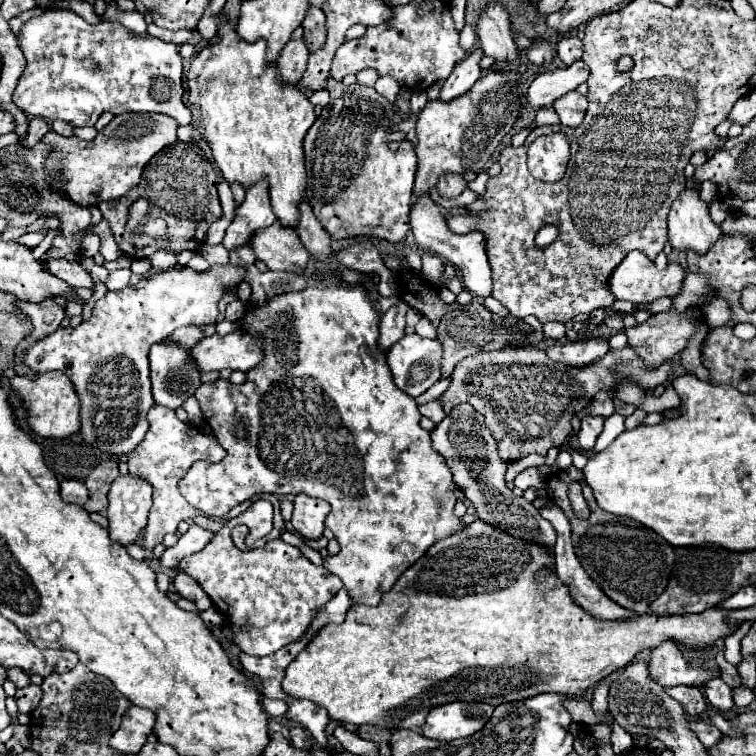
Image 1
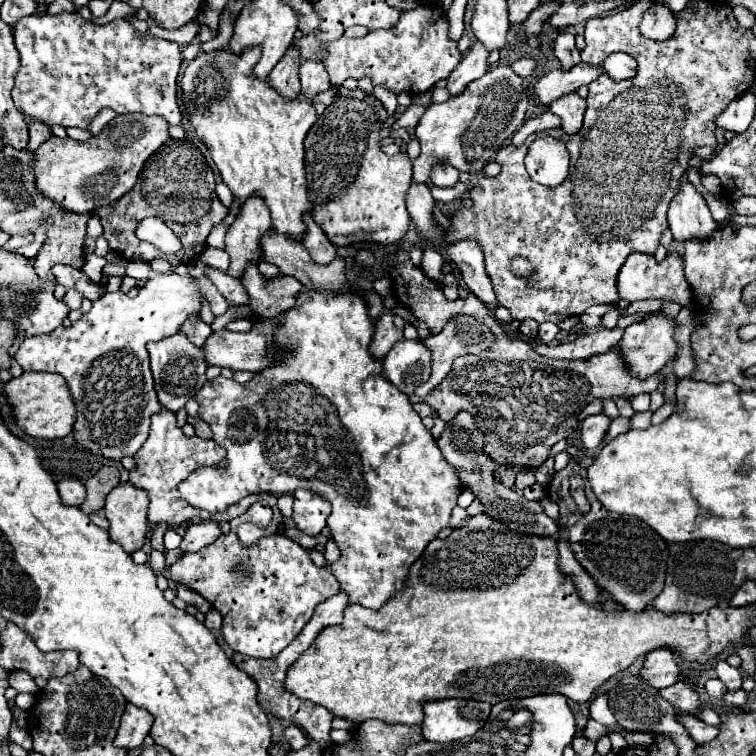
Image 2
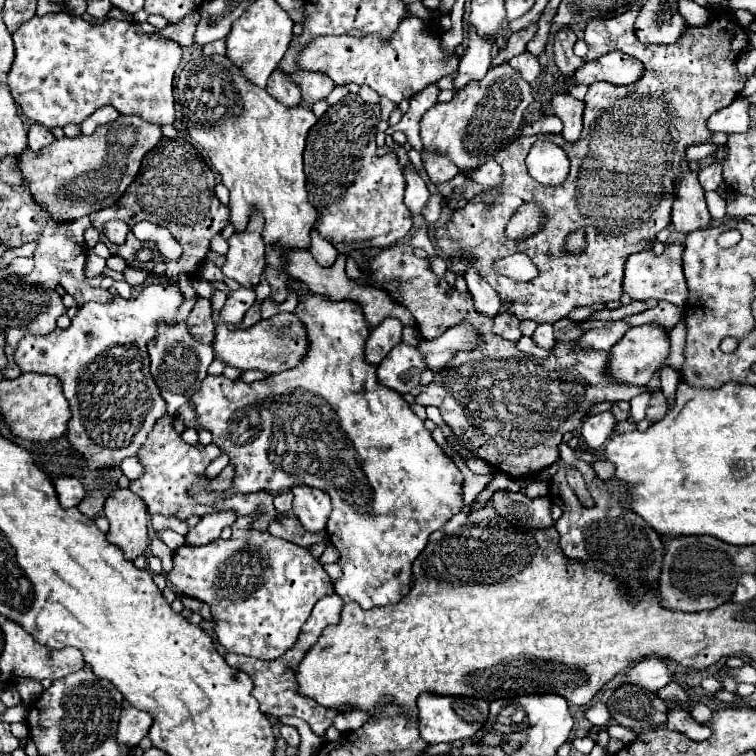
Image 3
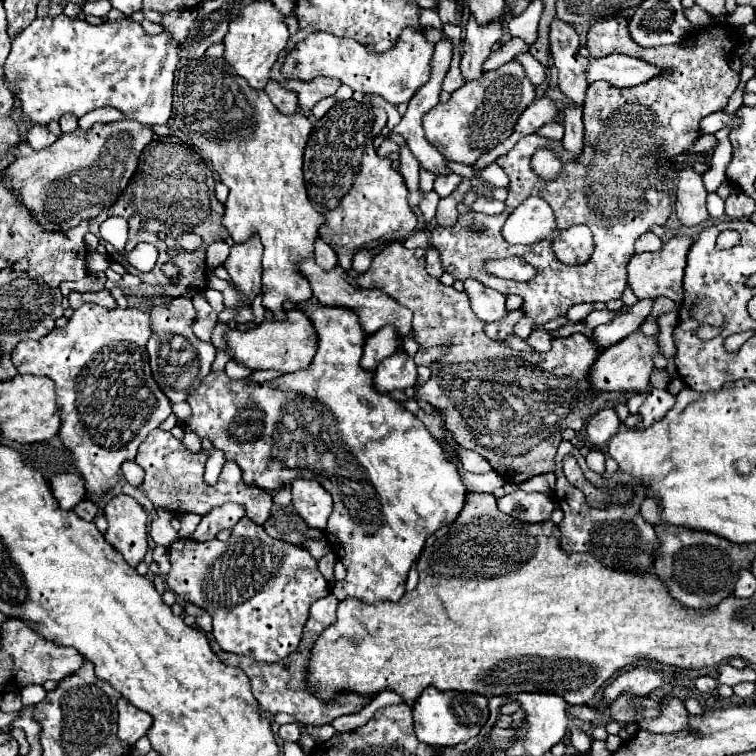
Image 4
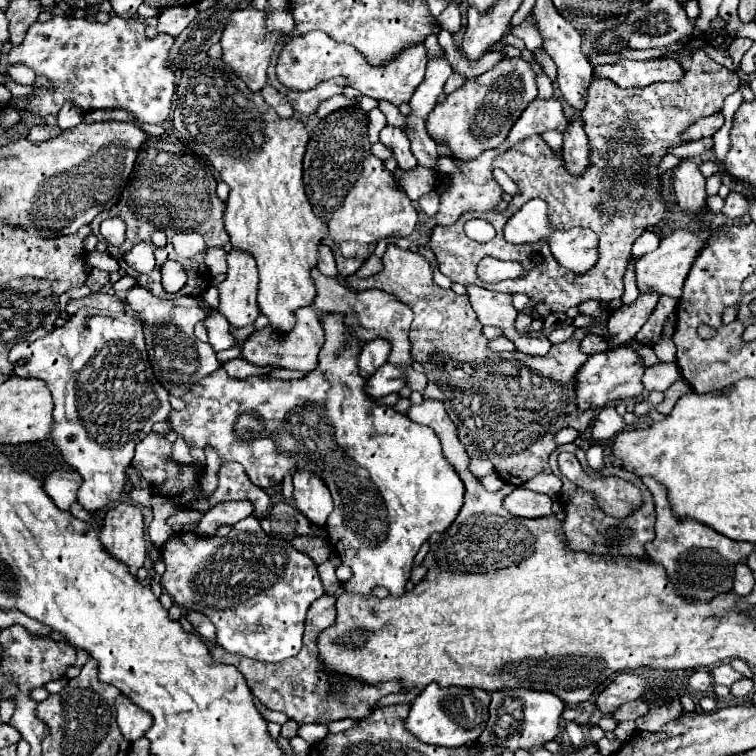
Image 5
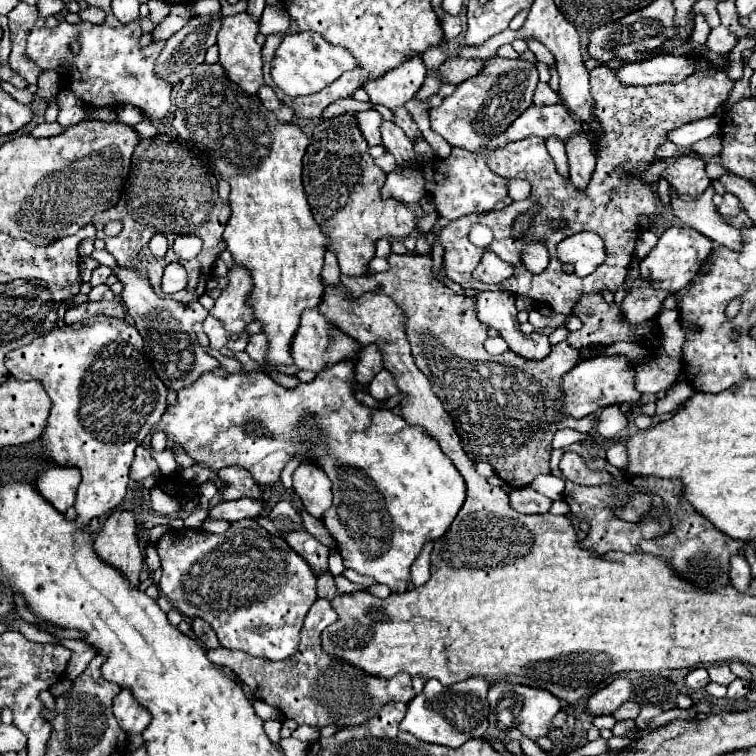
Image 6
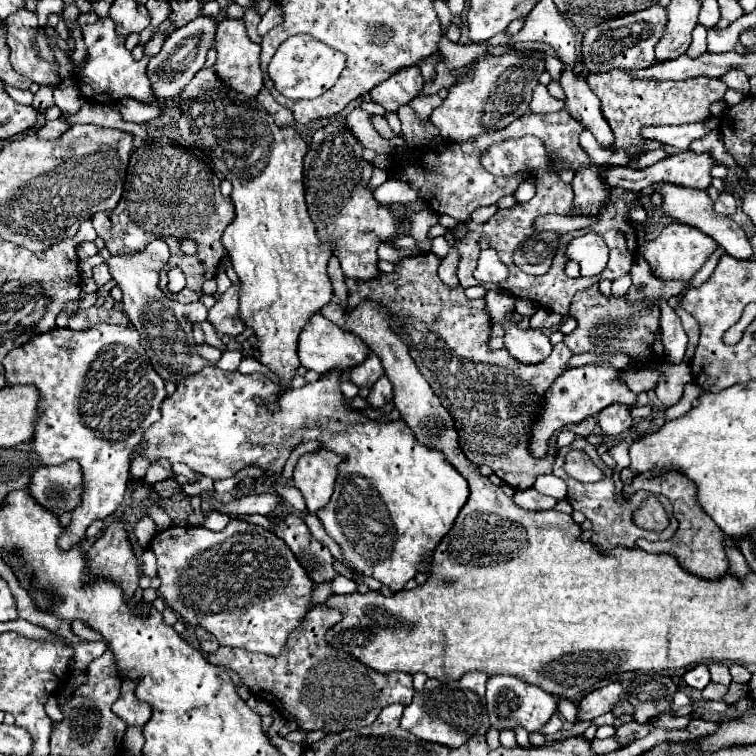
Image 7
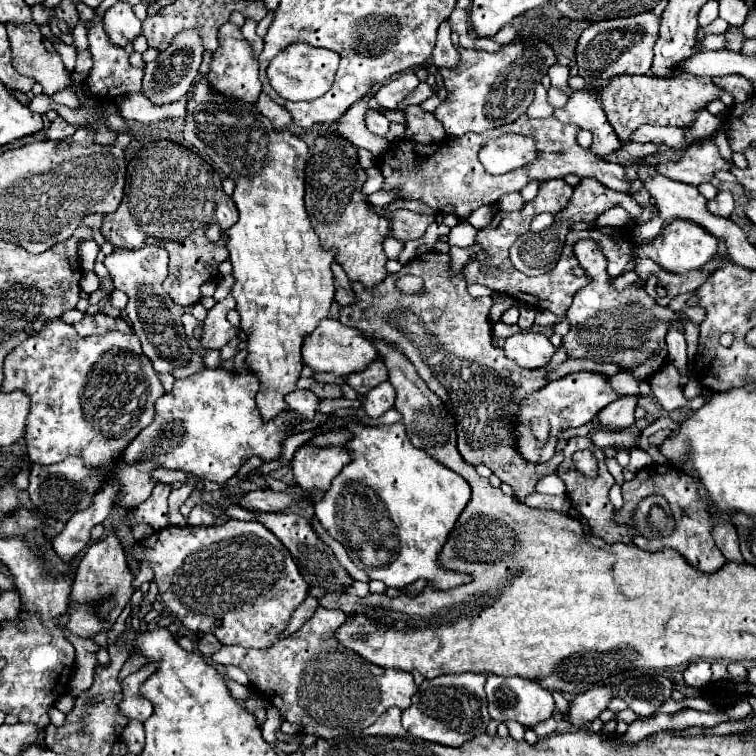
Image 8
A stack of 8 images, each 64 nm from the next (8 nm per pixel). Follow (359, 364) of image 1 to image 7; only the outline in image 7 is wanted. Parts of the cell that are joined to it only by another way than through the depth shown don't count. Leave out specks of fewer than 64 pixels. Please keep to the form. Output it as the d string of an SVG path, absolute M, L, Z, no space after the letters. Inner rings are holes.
M210 366L200 370L196 378L190 378L190 382L182 382L182 386L178 386L176 392L162 402L162 418L146 430L144 440L148 442L148 448L138 446L138 454L150 456L150 462L156 462L160 456L170 462L184 462L194 472L210 476L212 480L230 478L242 468L262 468L264 476L274 476L282 472L284 462L296 446L308 440L318 440L322 444L320 448L344 458L338 466L330 504L318 514L320 522L340 544L342 556L350 568L380 580L384 586L390 586L392 592L400 592L406 582L418 574L422 556L430 554L454 524L460 508L466 504L468 482L454 472L454 466L446 462L446 456L440 450L420 444L406 422L376 422L366 418L360 410L348 406L340 388L342 376L342 370L330 370L322 374L320 380L306 384L304 388L282 392L280 386L264 374L226 372ZM255 396L260 397L260 404L255 403ZM272 404L276 404L278 410L272 410ZM354 476L362 476L368 484L362 486ZM352 486L356 486L356 490L352 490Z

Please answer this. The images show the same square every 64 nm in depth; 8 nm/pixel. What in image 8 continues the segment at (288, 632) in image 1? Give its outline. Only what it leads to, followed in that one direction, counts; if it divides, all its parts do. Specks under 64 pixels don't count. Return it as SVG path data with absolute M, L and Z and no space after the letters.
M228 520L224 526L168 526L164 530L158 530L154 532L152 536L148 536L146 540L142 540L138 546L136 546L136 554L140 560L150 560L152 564L152 570L154 570L154 580L158 582L158 590L160 590L160 596L162 596L162 602L166 604L166 608L178 616L178 620L192 632L204 632L204 634L214 634L220 644L236 644L236 646L242 646L242 648L260 648L260 650L266 650L270 648L274 642L280 640L282 632L286 630L294 610L306 600L308 596L308 582L302 578L296 562L292 560L292 554L288 552L288 548L266 528L262 526L260 522L240 522L240 520Z

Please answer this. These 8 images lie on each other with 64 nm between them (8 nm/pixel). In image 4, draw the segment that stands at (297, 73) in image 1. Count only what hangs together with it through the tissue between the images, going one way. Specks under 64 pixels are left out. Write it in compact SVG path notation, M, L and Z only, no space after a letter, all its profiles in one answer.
M270 80L264 88L264 92L270 96L270 100L274 102L274 106L282 112L282 114L294 114L298 110L298 98L296 92L286 90L278 80Z

